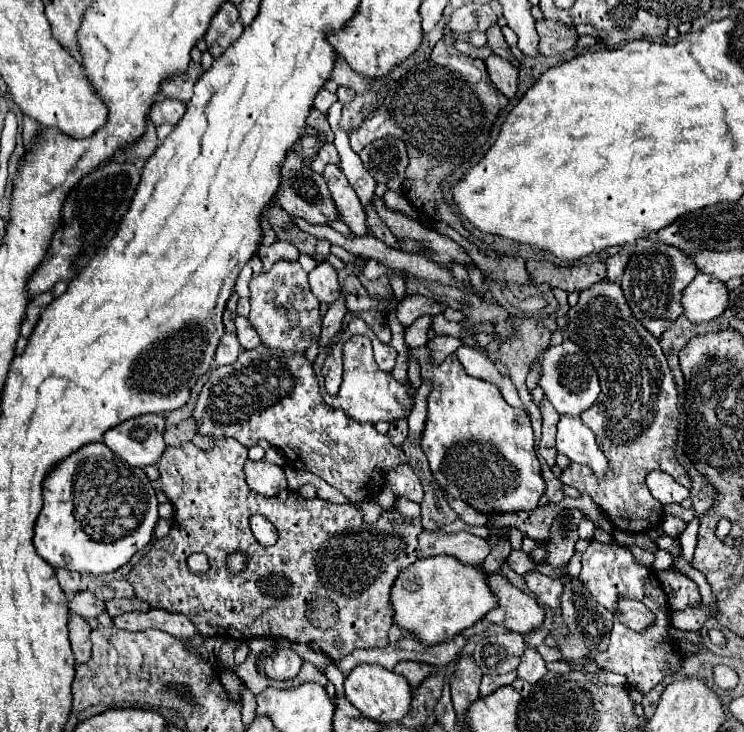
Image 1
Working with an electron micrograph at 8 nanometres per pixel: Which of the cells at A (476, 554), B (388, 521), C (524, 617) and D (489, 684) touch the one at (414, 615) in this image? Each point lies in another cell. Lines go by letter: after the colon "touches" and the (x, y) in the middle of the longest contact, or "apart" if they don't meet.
A: touches (454, 558)
B: touches (392, 585)
C: touches (492, 594)
D: apart

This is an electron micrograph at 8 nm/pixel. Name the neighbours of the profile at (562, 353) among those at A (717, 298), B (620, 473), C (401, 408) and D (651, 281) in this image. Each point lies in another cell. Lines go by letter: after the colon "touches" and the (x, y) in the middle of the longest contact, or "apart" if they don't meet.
A: apart
B: touches (590, 362)
C: apart
D: apart

